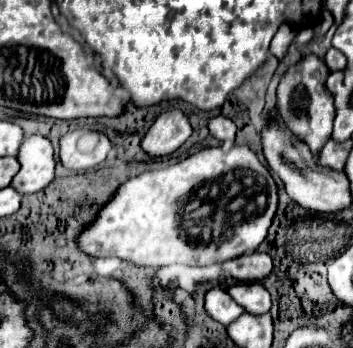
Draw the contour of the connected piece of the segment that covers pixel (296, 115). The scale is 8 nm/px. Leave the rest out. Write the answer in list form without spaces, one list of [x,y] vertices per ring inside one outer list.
[[[298,61],[292,65],[286,75],[282,77],[278,85],[278,115],[282,125],[292,131],[300,141],[304,141],[312,155],[318,155],[320,149],[328,143],[332,135],[332,121],[336,117],[336,107],[334,107],[334,97],[326,89],[326,77],[328,77],[328,67],[322,61]]]

